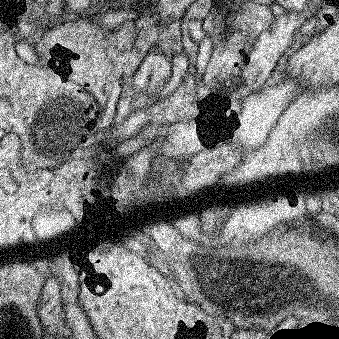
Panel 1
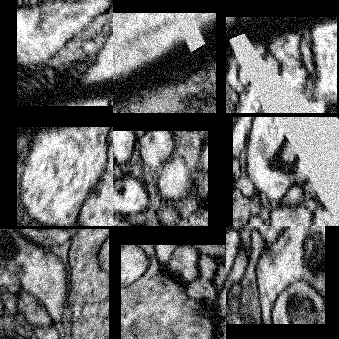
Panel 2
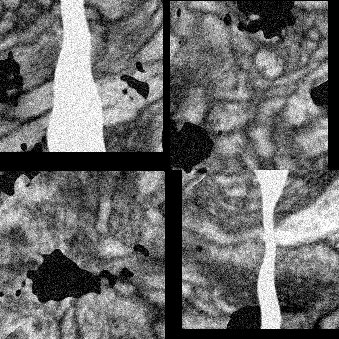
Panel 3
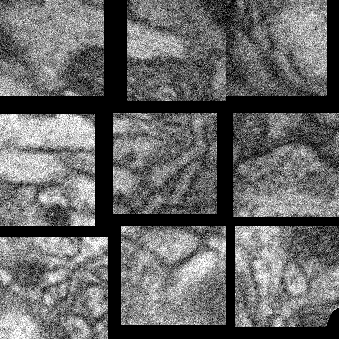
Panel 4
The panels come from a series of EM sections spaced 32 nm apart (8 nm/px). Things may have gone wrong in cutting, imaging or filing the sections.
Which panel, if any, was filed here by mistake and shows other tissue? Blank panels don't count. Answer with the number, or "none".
2

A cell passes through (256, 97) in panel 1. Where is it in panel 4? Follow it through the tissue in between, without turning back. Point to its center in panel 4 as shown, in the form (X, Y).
(47, 168)

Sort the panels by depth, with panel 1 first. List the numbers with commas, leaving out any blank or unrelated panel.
1, 4, 3

